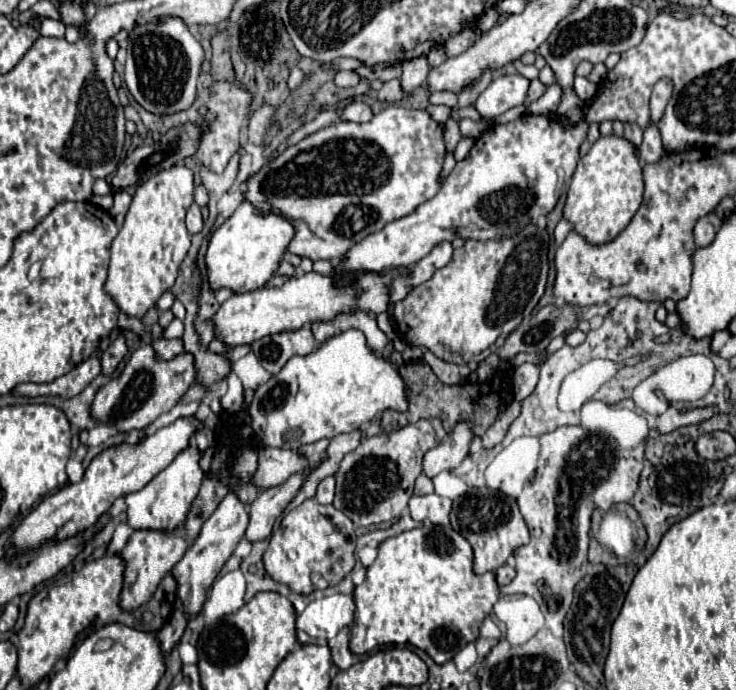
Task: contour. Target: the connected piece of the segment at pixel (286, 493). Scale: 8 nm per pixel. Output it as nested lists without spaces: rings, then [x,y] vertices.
[[[294,474],[284,482],[284,486],[276,486],[276,490],[264,490],[260,496],[250,504],[250,522],[244,532],[244,538],[248,542],[258,542],[264,540],[272,534],[274,522],[282,514],[284,506],[296,496],[304,482],[304,474]]]

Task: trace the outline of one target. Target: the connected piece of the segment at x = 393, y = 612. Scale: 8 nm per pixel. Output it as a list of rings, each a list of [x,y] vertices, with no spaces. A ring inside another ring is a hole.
[[[418,526],[384,540],[378,548],[378,558],[368,568],[366,580],[356,586],[356,614],[350,628],[350,650],[354,654],[368,654],[384,644],[412,644],[428,652],[436,664],[444,664],[452,660],[466,644],[478,640],[480,624],[492,612],[498,596],[500,586],[494,572],[486,572],[482,576],[474,574],[472,546],[466,538],[454,532],[452,526]]]

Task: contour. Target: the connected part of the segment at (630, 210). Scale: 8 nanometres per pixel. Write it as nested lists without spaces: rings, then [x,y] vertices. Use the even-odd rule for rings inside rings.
[[[600,136],[576,166],[566,194],[564,220],[568,220],[574,232],[578,232],[588,244],[606,244],[628,226],[640,208],[642,192],[642,166],[632,150],[632,144],[626,138]]]

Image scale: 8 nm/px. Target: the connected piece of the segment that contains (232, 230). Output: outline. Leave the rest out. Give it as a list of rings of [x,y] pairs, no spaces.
[[[242,202],[210,238],[206,252],[210,286],[214,290],[230,288],[238,294],[264,288],[272,274],[276,274],[280,260],[288,250],[290,240],[294,238],[294,232],[294,226],[286,218],[270,212],[260,212],[250,202]]]

